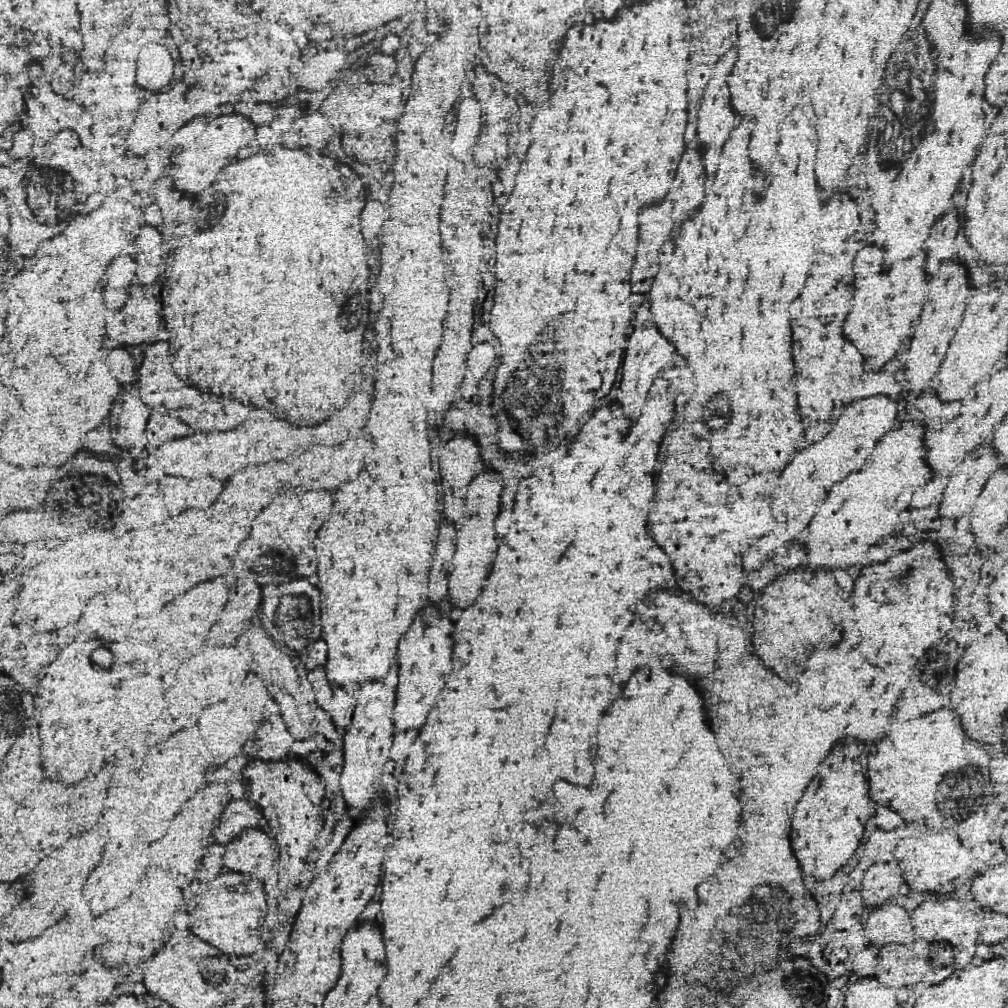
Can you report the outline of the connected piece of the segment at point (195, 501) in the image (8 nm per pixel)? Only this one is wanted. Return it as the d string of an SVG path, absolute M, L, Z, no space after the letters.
M166 476L160 482L160 492L166 498L166 506L170 514L180 514L186 508L202 508L208 510L224 490L226 482L216 476Z

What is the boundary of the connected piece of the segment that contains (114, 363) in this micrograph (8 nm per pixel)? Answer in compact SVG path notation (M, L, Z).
M126 348L110 350L108 358L106 358L106 364L118 374L118 378L122 380L122 386L128 386L132 382L136 360L134 360L134 356Z

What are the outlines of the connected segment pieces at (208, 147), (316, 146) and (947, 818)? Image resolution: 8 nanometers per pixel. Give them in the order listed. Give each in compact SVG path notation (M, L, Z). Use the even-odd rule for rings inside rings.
M230 114L230 116L222 116L222 118L214 120L198 140L188 144L178 154L176 186L188 194L196 194L196 192L208 188L216 180L216 176L222 172L222 168L228 166L238 156L238 150L246 150L252 144L252 140L254 140L254 124L248 118Z
M314 112L314 114L304 114L300 118L296 118L292 124L290 124L290 132L288 132L288 138L298 146L298 148L312 148L314 152L320 152L328 140L332 138L332 128L328 124L328 120L320 114L320 112Z
M938 710L934 714L920 716L914 722L896 724L878 743L876 751L869 755L869 797L877 806L892 808L904 822L952 828L976 814L976 810L986 802L986 796L992 792L990 760L992 758L984 748L970 744L958 734L956 720L950 712Z

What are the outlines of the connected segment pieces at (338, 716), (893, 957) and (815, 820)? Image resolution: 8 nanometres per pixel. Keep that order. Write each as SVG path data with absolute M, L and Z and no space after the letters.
M340 688L332 696L332 722L342 738L348 734L356 700L358 700L358 690L354 688Z
M888 944L878 952L876 980L890 990L910 988L922 982L928 972L926 962L912 952L906 944Z
M844 742L832 750L820 764L818 774L802 794L792 816L790 848L798 860L804 876L822 880L840 870L854 854L870 818L870 804L866 800L866 780L860 768L860 748L856 742Z

